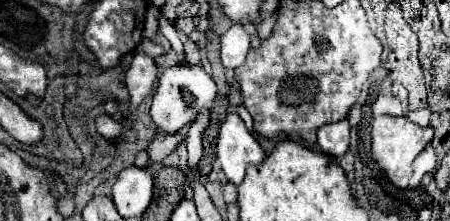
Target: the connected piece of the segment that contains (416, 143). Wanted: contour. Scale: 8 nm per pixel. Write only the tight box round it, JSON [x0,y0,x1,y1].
[371,116,433,188]

